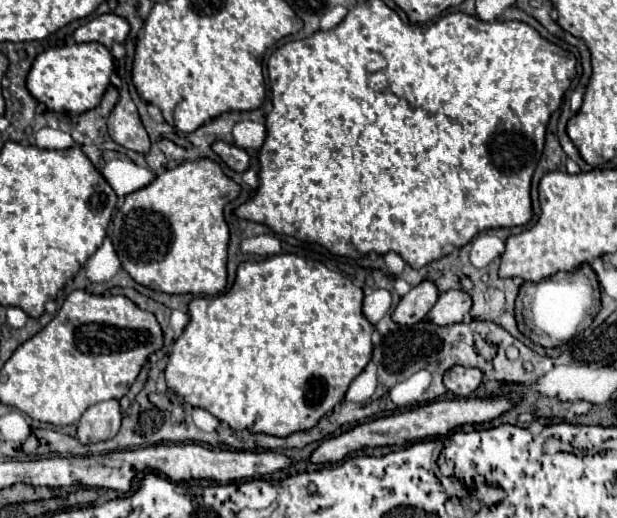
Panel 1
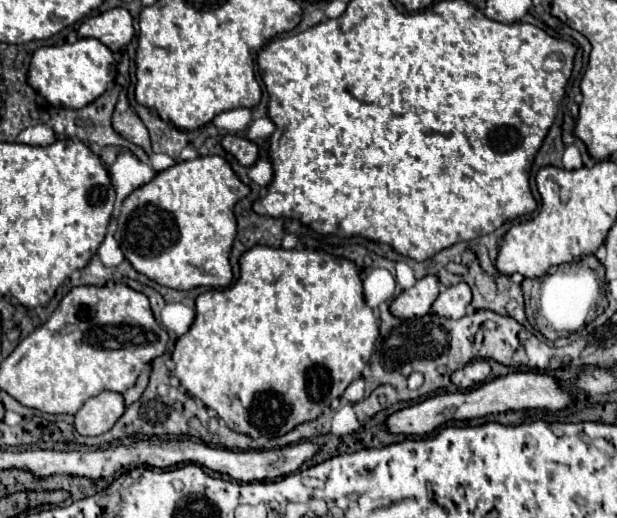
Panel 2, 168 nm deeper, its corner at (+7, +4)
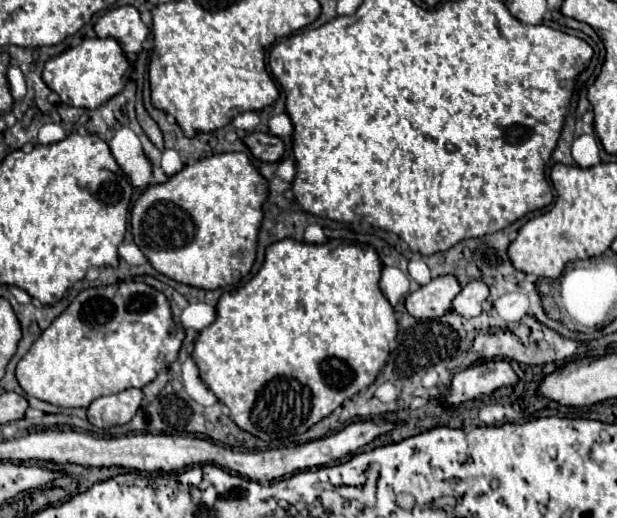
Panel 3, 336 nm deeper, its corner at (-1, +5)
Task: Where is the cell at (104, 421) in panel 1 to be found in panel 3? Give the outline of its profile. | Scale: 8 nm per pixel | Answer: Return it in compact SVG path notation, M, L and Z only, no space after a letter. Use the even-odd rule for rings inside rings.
M126 389L108 397L98 397L88 407L88 421L98 429L110 429L128 423L142 405L140 389Z

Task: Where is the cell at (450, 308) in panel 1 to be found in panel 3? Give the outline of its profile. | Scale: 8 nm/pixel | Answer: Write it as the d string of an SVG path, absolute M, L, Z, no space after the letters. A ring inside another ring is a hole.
M470 281L452 301L452 311L458 313L460 317L476 317L482 313L482 303L488 297L488 287L486 283L480 281Z

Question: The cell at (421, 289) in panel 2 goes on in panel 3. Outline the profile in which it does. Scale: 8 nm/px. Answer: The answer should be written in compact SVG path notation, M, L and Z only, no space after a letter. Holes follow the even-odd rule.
M440 275L406 297L406 311L416 319L436 319L450 311L452 299L460 293L454 275Z

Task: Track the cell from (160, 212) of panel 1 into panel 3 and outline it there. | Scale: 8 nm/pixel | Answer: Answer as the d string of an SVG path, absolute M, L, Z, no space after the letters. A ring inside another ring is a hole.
M220 153L200 159L192 165L184 165L182 171L172 175L166 183L148 187L132 207L132 235L134 243L144 251L150 265L184 285L198 289L218 289L238 283L250 273L256 257L256 239L262 221L262 203L268 195L268 183L250 163L244 153Z

